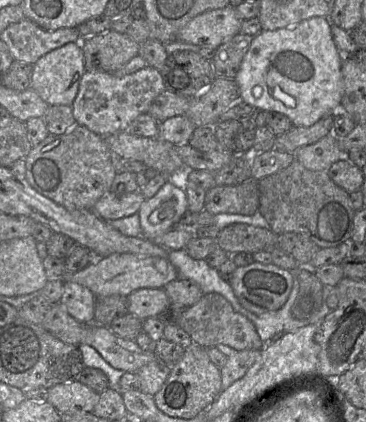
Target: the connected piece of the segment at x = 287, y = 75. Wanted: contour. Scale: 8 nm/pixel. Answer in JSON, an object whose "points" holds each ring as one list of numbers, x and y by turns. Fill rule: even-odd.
{"points":[[312,17,295,26,263,30,254,36,234,77,239,89,239,100,257,109,282,113,295,127,312,126,324,116,341,111,344,94,343,55,333,40,331,24,328,18]]}

